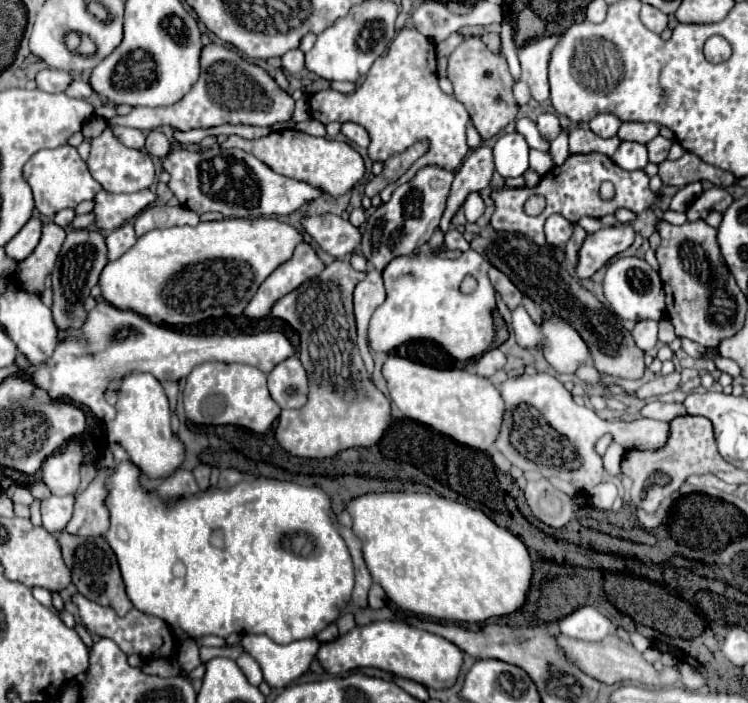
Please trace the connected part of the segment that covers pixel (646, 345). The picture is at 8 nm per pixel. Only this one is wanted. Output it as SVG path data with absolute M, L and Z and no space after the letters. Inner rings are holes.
M639 321L631 335L639 349L649 351L657 343L657 321Z

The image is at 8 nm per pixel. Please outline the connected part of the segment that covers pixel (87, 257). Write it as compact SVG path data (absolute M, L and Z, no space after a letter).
M99 229L67 231L67 239L61 247L55 269L51 273L51 281L53 281L51 311L53 311L53 321L59 329L71 329L71 327L79 327L83 323L85 313L87 313L83 309L83 301L89 297L89 291L97 285L99 275L105 265L107 265L107 247L105 247L105 237Z

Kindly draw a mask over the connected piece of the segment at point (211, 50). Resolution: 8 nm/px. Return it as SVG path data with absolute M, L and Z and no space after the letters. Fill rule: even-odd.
M209 43L201 49L201 75L181 101L155 109L133 107L129 115L111 117L109 125L135 127L141 131L151 131L163 125L169 125L179 131L189 131L189 129L209 129L223 123L273 127L275 123L291 121L293 109L295 109L293 97L285 93L265 69L247 63L239 53L235 53L229 47ZM259 85L261 85L261 99L259 99Z

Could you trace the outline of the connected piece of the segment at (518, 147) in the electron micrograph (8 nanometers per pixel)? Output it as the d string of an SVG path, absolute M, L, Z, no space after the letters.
M519 133L503 135L493 147L495 169L501 177L517 177L529 169L529 145Z

